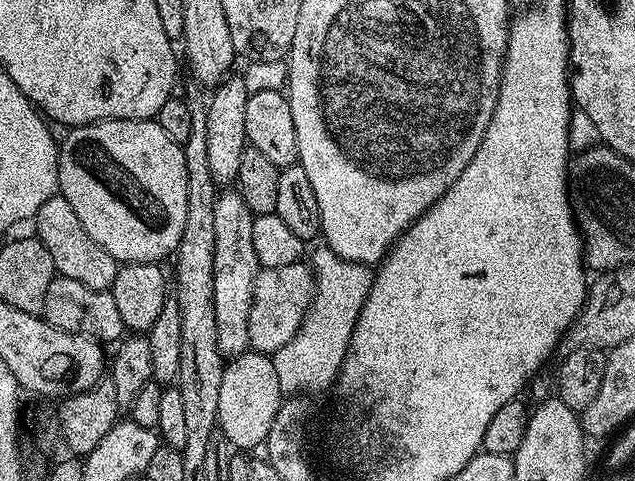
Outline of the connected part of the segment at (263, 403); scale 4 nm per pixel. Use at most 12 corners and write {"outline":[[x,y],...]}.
{"outline":[[271,358],[223,368],[218,429],[259,448],[283,400]]}

